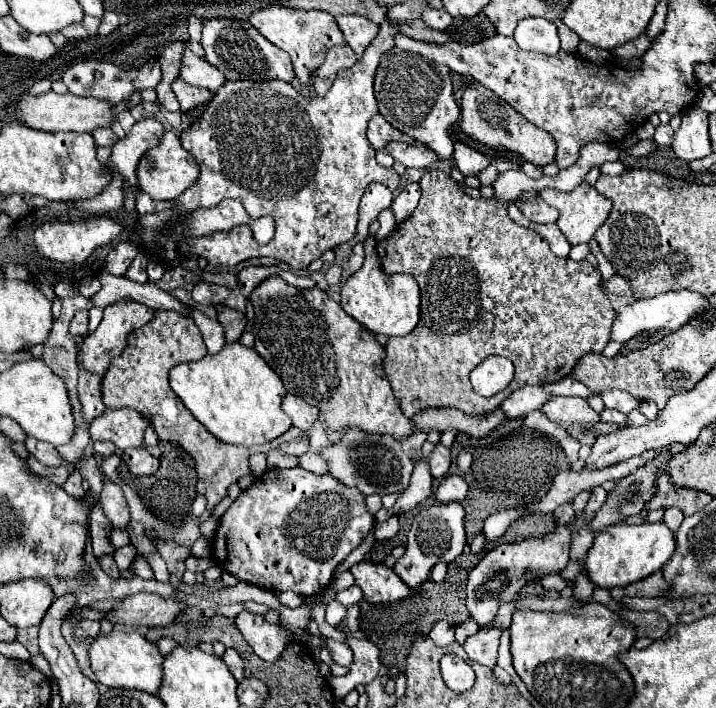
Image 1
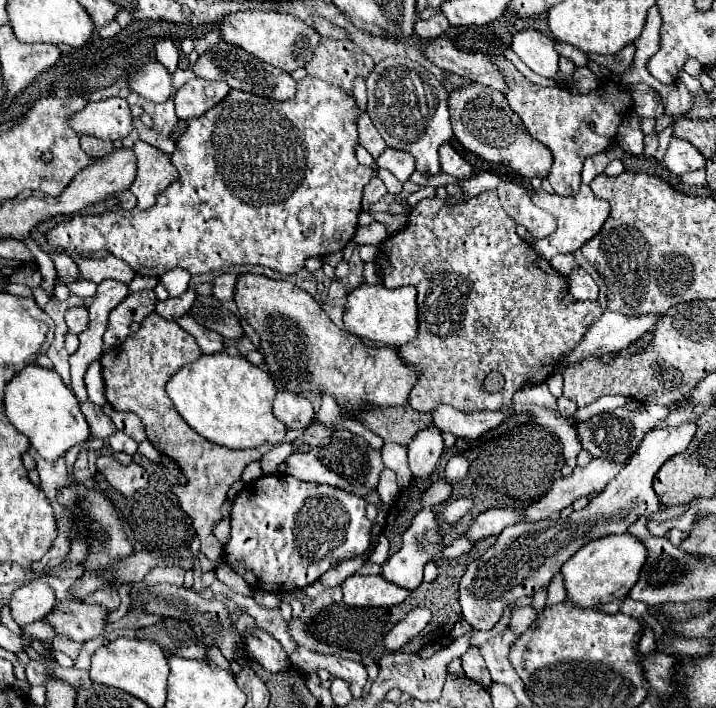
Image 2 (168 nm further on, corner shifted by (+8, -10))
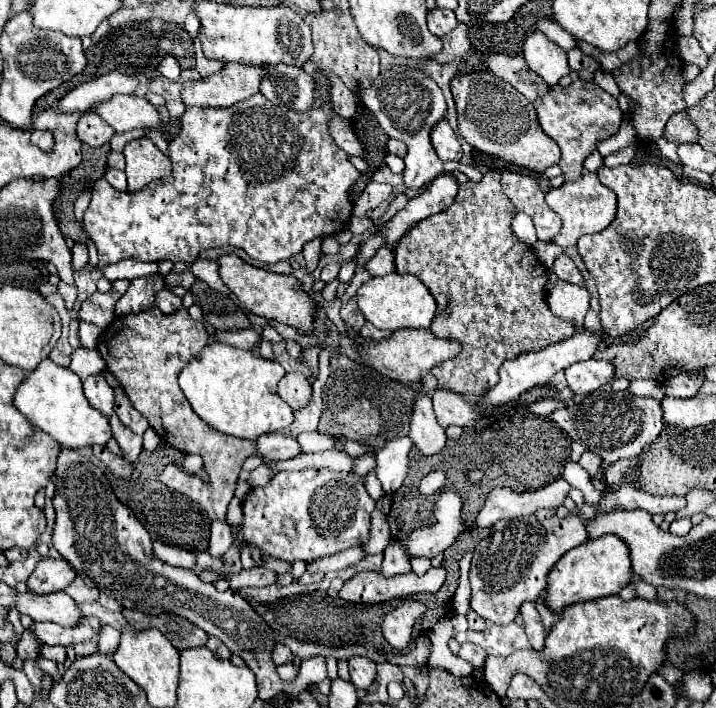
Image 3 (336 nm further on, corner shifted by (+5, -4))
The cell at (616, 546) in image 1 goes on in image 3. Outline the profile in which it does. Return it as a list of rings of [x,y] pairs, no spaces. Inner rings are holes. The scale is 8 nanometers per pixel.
[[[603,535],[599,539],[589,539],[585,545],[579,545],[569,553],[565,553],[561,561],[557,561],[553,569],[549,569],[547,577],[549,579],[545,589],[545,603],[557,615],[567,605],[617,595],[633,577],[627,545],[623,545],[623,541],[617,535]]]

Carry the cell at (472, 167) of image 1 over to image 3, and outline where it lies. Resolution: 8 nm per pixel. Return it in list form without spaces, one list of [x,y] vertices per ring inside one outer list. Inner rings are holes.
[[[441,119],[433,129],[431,129],[431,145],[439,159],[443,161],[459,161],[461,159],[461,145],[447,123],[447,119]]]

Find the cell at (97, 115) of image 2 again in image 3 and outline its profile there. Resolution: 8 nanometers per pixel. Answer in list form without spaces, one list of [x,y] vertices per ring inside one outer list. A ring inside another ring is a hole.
[[[117,95],[95,107],[95,111],[117,131],[125,133],[135,127],[155,129],[159,127],[159,111],[145,97],[137,95]]]

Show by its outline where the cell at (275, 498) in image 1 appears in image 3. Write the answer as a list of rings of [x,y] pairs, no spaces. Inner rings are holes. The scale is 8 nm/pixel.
[[[303,469],[303,471],[281,471],[273,477],[267,487],[251,489],[243,501],[243,535],[245,543],[255,543],[263,553],[289,563],[303,559],[313,561],[323,555],[331,555],[353,545],[359,545],[369,535],[369,517],[375,509],[375,501],[369,497],[363,477],[347,471],[329,469]]]

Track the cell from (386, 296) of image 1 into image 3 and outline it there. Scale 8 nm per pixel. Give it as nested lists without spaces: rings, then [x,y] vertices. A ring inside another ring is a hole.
[[[399,273],[373,277],[367,283],[363,283],[363,287],[357,291],[357,305],[359,305],[359,311],[365,315],[365,319],[383,331],[397,331],[403,327],[427,329],[437,309],[433,295],[417,277],[399,275]]]

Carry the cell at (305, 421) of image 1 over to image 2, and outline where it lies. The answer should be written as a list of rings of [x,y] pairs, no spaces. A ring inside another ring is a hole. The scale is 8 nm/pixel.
[[[288,391],[276,393],[274,415],[288,429],[304,429],[314,419],[314,411],[312,411],[310,401],[302,395],[290,395]]]

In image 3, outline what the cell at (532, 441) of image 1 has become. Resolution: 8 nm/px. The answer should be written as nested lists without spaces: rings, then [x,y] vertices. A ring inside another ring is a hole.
[[[503,405],[503,407],[497,407],[495,411],[487,409],[485,417],[479,417],[473,425],[463,427],[463,433],[461,433],[459,439],[449,439],[441,453],[431,455],[431,457],[423,457],[415,447],[411,449],[411,453],[409,453],[409,475],[405,477],[403,485],[393,493],[391,513],[387,517],[389,527],[391,527],[391,537],[407,537],[409,531],[411,531],[411,521],[423,521],[421,525],[425,525],[425,521],[433,521],[433,515],[427,517],[427,505],[435,505],[435,501],[431,501],[431,497],[425,497],[425,495],[419,493],[421,479],[431,471],[437,471],[437,469],[445,471],[447,483],[439,491],[455,491],[455,493],[461,495],[461,499],[463,499],[461,517],[463,517],[467,527],[473,527],[475,515],[481,511],[481,505],[485,503],[485,499],[487,499],[487,495],[493,487],[509,485],[511,489],[517,489],[517,491],[539,489],[539,487],[543,487],[543,485],[547,485],[547,483],[551,483],[551,481],[555,481],[563,475],[563,467],[569,461],[569,455],[571,455],[569,435],[559,425],[555,425],[549,417],[539,417],[539,415],[533,415],[533,413],[527,413],[527,411],[519,411],[513,405]],[[469,469],[483,469],[485,471],[483,481],[477,487],[469,487],[469,485],[453,487],[453,479],[461,479],[461,475]]]

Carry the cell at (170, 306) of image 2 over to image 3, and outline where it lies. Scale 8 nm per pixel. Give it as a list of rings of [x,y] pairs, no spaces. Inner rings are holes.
[[[161,289],[161,291],[157,291],[157,295],[155,295],[155,307],[157,307],[161,313],[169,315],[169,313],[173,313],[173,311],[177,311],[177,309],[181,307],[181,299],[179,299],[175,293],[171,293],[169,289]]]

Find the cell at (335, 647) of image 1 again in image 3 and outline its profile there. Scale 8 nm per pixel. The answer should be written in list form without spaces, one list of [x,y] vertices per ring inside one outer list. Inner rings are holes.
[[[351,657],[349,659],[349,671],[351,671],[351,681],[359,689],[369,689],[375,681],[377,669],[375,663],[367,657]]]

